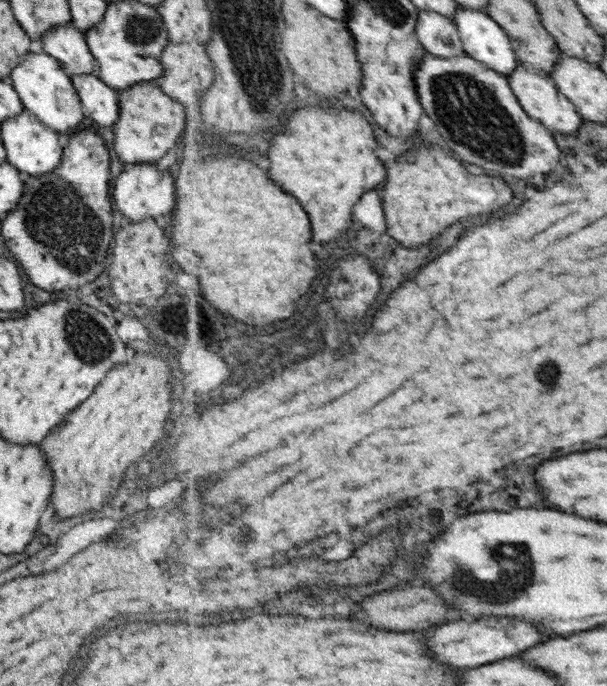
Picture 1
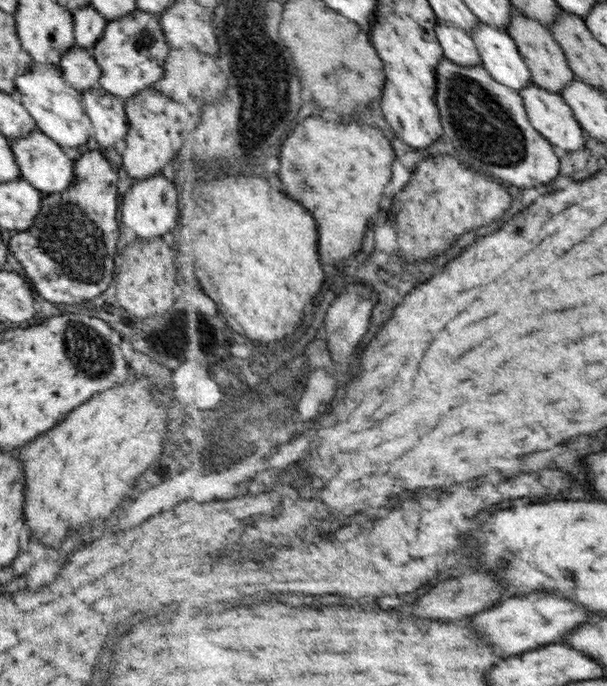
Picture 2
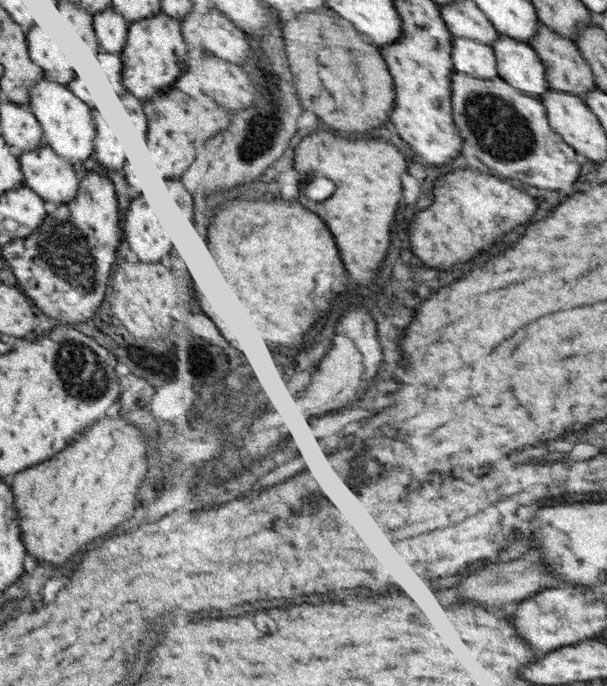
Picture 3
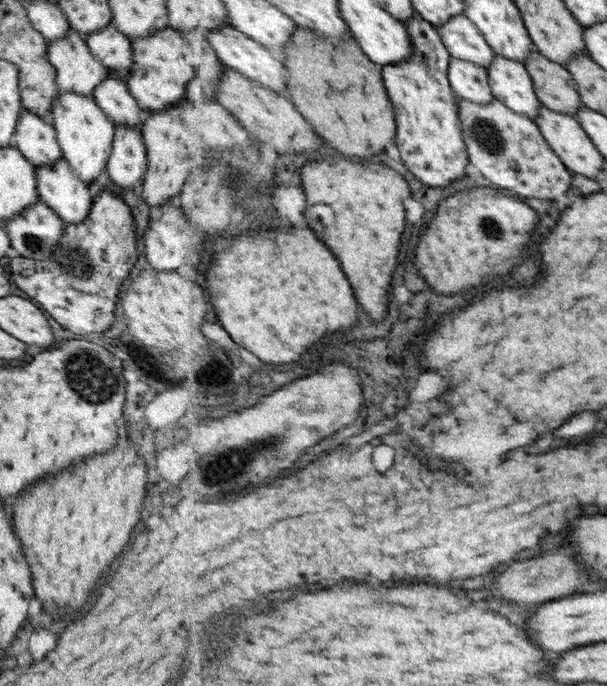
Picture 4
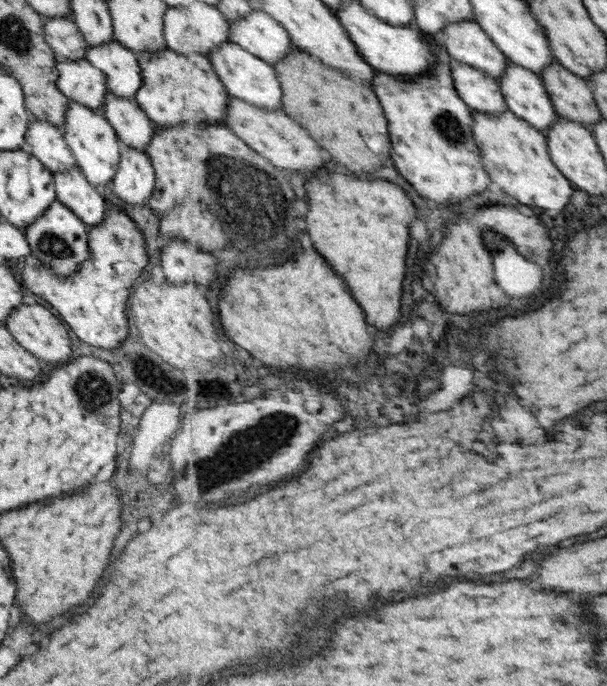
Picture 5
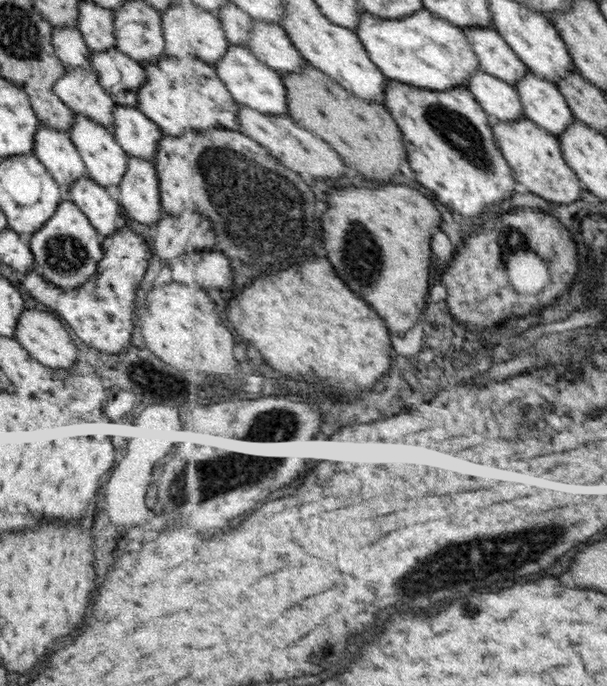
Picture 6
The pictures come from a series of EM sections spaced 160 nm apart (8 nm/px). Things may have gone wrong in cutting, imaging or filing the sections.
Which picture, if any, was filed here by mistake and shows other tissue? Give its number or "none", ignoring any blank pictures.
none

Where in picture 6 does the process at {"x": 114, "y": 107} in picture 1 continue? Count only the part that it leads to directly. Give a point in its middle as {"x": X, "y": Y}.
{"x": 137, "y": 190}

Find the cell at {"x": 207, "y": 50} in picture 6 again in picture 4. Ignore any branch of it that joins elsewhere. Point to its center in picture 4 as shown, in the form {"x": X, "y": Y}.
{"x": 189, "y": 12}

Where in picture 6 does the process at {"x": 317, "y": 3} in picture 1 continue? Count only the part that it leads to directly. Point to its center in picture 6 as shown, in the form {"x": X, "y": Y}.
{"x": 424, "y": 51}

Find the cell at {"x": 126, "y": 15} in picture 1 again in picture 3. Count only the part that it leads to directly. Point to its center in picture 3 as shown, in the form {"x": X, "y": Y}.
{"x": 154, "y": 54}

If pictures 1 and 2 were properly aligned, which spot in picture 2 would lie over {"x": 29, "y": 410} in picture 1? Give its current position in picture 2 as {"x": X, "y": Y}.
{"x": 20, "y": 400}

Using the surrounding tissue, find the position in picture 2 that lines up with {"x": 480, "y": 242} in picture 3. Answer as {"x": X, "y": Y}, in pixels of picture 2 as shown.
{"x": 465, "y": 248}

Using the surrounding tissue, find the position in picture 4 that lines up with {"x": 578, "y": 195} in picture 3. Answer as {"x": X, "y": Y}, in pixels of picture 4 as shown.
{"x": 567, "y": 196}

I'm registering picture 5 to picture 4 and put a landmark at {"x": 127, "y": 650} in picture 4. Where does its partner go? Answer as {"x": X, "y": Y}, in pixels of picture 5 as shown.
{"x": 119, "y": 636}

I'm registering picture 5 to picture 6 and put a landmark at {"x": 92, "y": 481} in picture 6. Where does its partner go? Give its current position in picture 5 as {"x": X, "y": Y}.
{"x": 99, "y": 475}

